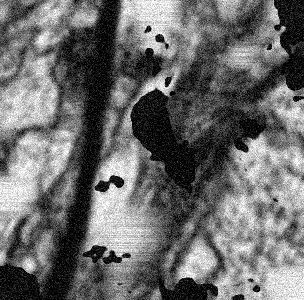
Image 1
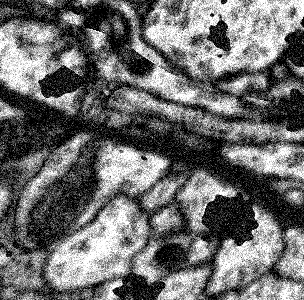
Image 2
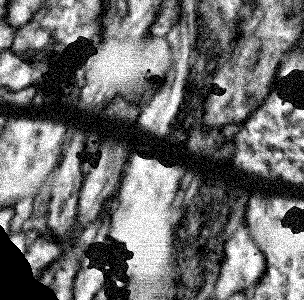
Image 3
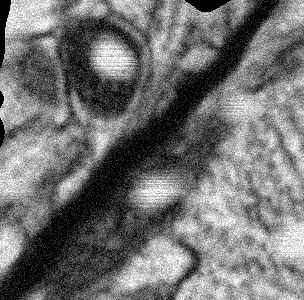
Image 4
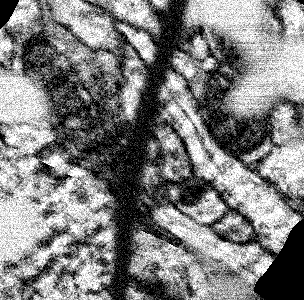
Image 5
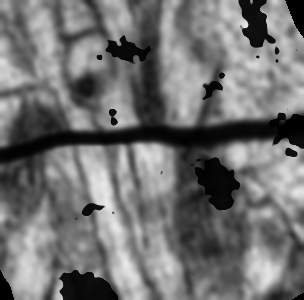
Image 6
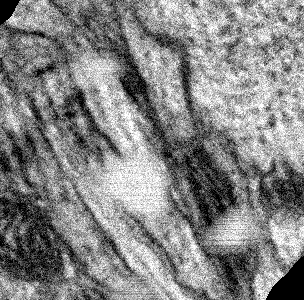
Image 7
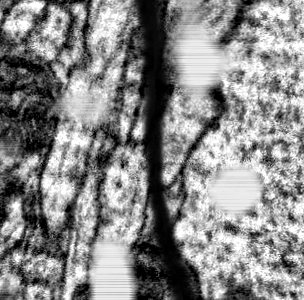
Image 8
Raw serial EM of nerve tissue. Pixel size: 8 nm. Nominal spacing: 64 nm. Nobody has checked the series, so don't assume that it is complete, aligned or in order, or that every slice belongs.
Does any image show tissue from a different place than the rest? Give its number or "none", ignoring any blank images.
2

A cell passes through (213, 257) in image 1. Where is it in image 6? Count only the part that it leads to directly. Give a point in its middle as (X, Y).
(270, 239)

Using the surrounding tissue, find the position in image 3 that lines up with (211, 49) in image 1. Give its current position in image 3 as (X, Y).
(204, 72)

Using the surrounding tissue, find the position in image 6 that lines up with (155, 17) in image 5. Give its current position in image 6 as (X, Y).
(113, 256)

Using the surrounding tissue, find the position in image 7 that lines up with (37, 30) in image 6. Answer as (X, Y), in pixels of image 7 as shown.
(11, 72)

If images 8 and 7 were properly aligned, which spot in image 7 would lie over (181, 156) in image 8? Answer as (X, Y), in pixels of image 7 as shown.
(187, 115)

